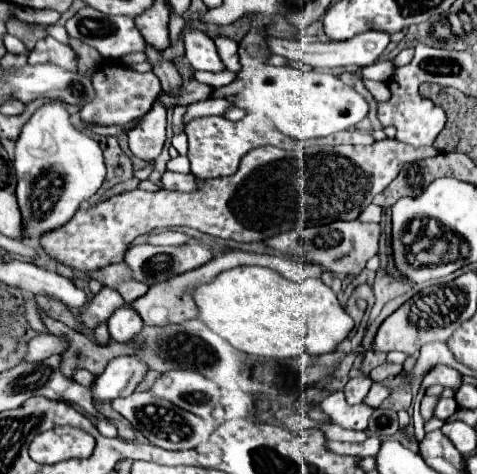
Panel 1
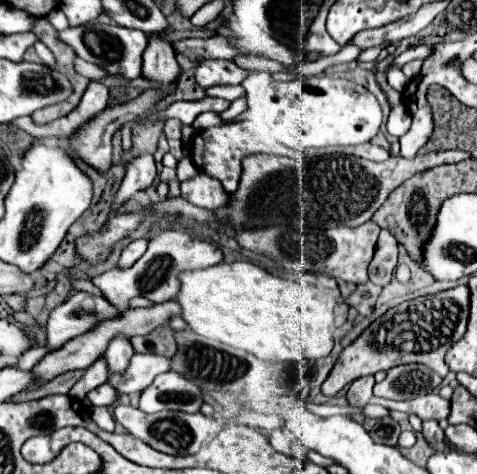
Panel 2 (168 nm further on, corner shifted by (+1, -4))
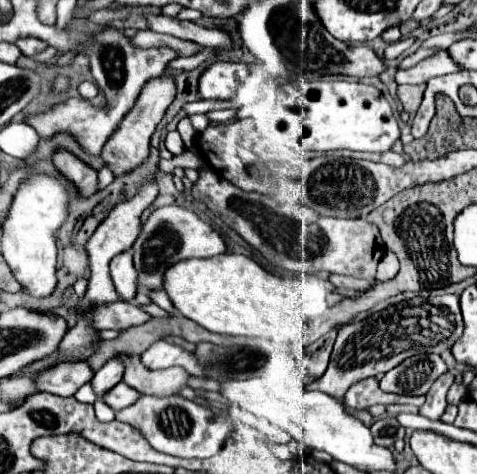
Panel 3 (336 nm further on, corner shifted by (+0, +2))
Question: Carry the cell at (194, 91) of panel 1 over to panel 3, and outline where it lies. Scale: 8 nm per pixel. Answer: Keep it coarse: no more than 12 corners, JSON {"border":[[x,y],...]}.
{"border":[[60,146],[56,168],[90,196],[98,190],[98,172]]}

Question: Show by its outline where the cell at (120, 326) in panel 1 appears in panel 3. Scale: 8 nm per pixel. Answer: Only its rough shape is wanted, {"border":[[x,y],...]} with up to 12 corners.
{"border":[[114,354],[90,384],[96,396],[122,380],[126,366],[120,354]]}

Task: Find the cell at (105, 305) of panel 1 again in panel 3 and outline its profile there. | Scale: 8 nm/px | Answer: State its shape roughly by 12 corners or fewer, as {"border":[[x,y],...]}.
{"border":[[180,206],[150,214],[132,246],[138,290],[162,290],[178,260],[226,244]]}

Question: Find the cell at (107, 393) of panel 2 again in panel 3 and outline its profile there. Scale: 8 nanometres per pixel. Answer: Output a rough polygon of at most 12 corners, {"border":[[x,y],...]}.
{"border":[[118,382],[102,396],[112,410],[134,404],[134,388]]}

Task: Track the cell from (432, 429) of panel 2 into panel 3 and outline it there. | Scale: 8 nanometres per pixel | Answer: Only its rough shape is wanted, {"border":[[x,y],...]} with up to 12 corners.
{"border":[[442,374],[426,394],[420,414],[440,420],[454,376]]}

